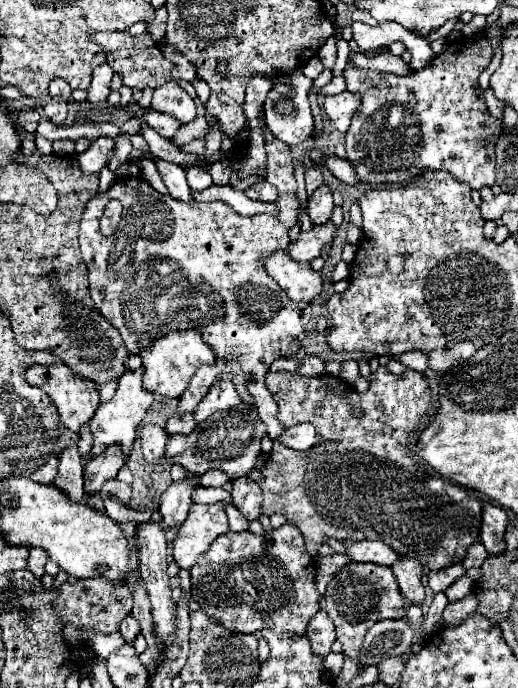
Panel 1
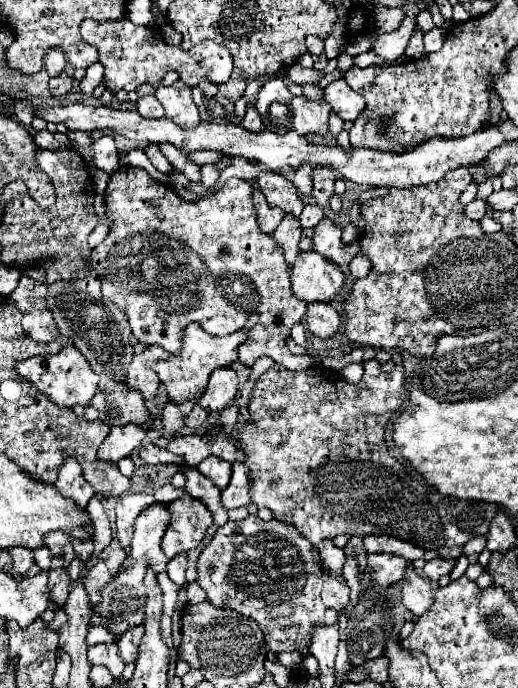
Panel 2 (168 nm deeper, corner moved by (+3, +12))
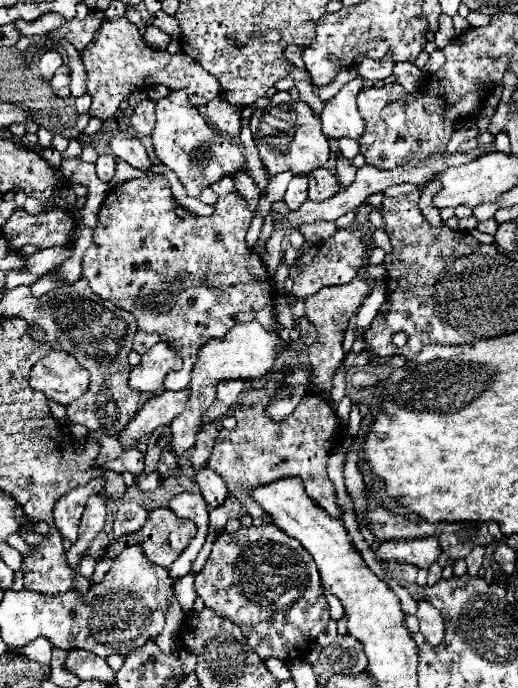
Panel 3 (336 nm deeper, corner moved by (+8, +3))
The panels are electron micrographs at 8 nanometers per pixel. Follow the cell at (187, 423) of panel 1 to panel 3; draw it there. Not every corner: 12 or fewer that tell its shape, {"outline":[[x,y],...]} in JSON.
{"outline":[[202,423],[196,435],[192,467],[206,465],[218,429],[214,423]]}

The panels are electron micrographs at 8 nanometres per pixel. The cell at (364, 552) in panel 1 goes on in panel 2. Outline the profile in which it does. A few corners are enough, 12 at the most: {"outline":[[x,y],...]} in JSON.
{"outline":[[365,536],[369,552],[391,552],[409,562],[423,558],[423,548],[393,536]]}

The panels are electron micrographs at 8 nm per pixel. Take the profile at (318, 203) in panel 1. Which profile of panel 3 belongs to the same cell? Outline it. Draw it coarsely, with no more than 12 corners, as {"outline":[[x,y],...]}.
{"outline":[[328,169],[308,175],[308,197],[324,201],[342,187]]}

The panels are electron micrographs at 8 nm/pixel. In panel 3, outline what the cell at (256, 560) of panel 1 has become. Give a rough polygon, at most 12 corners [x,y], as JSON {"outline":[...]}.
{"outline":[[276,525],[220,533],[194,589],[262,659],[330,619],[312,555]]}

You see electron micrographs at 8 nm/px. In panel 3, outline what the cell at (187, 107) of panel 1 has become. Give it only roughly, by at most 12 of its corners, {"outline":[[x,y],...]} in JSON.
{"outline":[[184,91],[156,103],[156,157],[192,197],[240,171]]}

